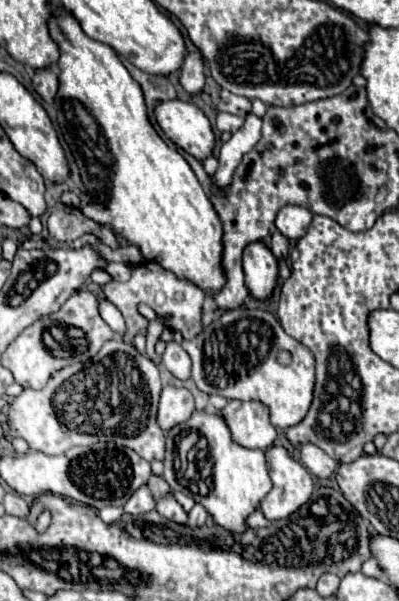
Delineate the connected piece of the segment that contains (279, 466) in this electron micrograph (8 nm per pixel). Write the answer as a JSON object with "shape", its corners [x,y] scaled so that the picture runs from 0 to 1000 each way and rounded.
{"shape":[[[674,742],[664,749],[674,772],[674,792],[684,799],[684,815],[654,832],[649,849],[669,865],[704,865],[749,849],[784,819],[779,789],[739,769],[719,745]]]}

